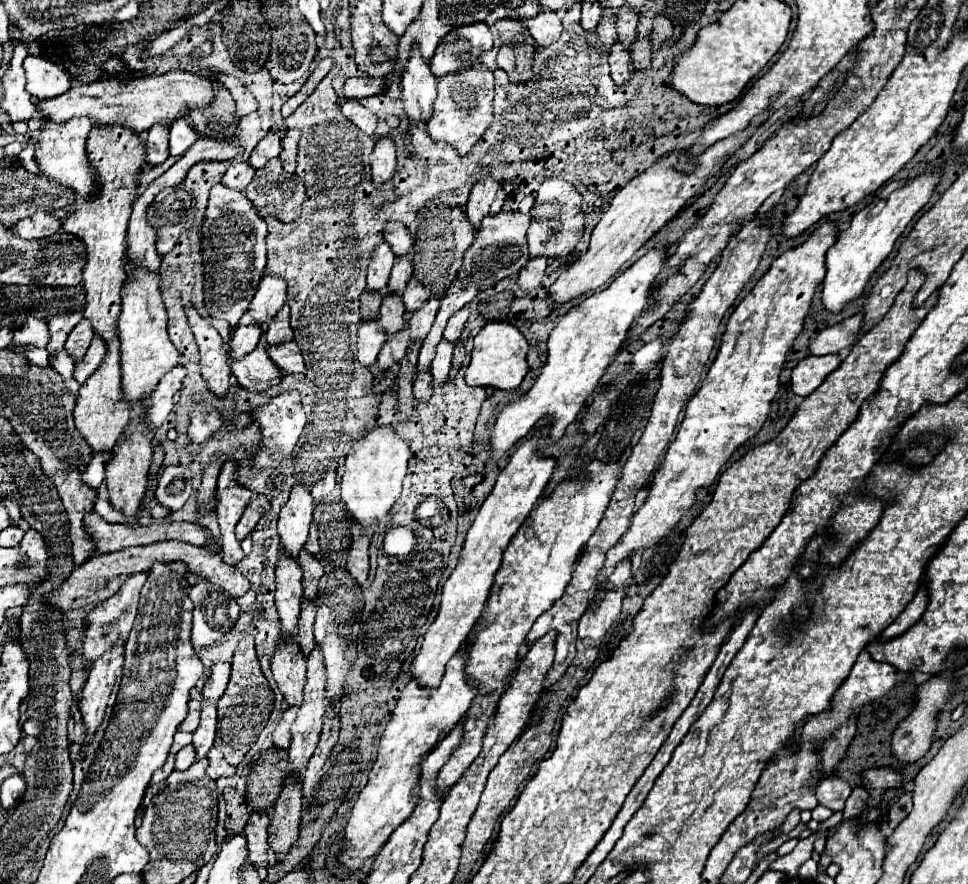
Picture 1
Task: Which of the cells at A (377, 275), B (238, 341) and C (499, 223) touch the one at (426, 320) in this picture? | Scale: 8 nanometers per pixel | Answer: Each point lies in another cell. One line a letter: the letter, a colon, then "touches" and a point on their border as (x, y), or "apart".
A: apart
B: apart
C: touches (434, 320)

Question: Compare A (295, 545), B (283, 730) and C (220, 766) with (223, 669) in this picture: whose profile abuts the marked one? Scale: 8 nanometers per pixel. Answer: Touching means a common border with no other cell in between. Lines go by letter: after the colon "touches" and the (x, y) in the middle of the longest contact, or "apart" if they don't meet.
A: apart
B: apart
C: touches (223, 692)

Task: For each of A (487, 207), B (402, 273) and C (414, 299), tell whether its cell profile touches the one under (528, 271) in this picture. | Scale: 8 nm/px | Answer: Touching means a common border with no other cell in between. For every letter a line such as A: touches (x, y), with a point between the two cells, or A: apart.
A: apart
B: apart
C: apart

